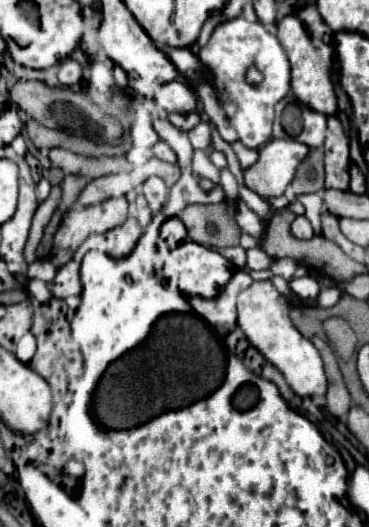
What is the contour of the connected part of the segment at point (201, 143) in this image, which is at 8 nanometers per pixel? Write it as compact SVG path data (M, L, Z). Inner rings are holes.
M198 123L188 135L192 147L194 149L208 149L210 147L210 133L212 133L210 123Z

